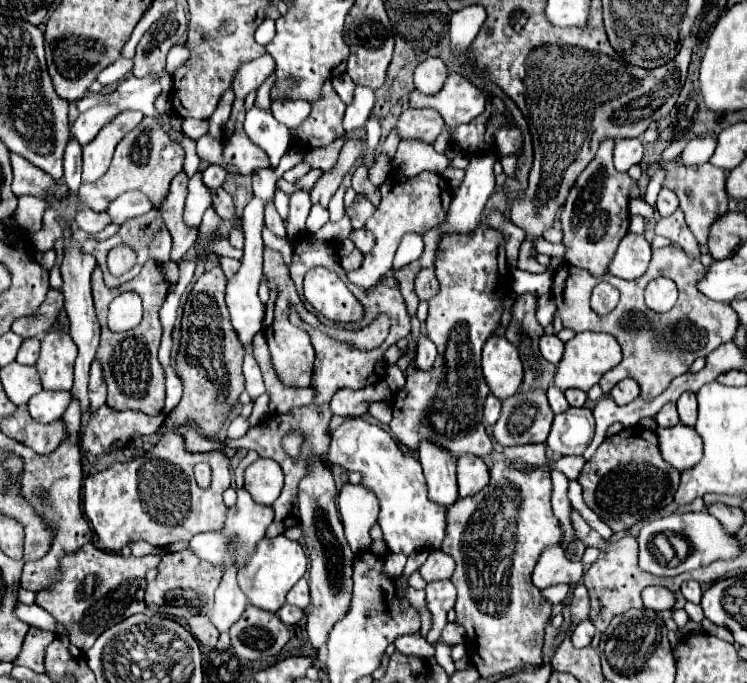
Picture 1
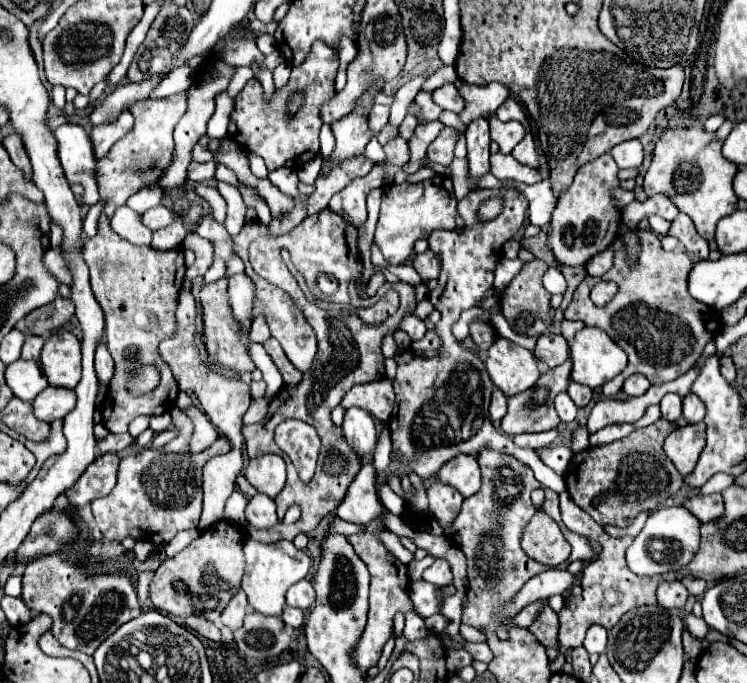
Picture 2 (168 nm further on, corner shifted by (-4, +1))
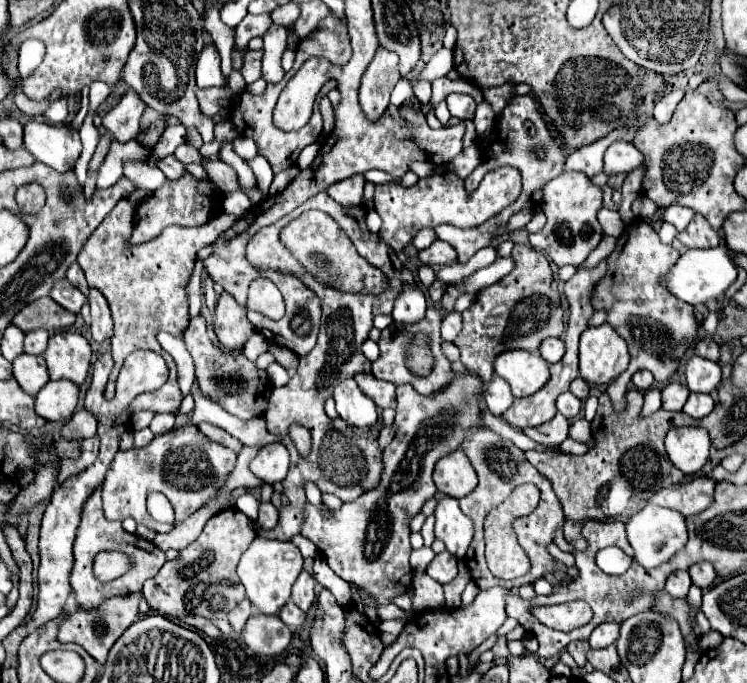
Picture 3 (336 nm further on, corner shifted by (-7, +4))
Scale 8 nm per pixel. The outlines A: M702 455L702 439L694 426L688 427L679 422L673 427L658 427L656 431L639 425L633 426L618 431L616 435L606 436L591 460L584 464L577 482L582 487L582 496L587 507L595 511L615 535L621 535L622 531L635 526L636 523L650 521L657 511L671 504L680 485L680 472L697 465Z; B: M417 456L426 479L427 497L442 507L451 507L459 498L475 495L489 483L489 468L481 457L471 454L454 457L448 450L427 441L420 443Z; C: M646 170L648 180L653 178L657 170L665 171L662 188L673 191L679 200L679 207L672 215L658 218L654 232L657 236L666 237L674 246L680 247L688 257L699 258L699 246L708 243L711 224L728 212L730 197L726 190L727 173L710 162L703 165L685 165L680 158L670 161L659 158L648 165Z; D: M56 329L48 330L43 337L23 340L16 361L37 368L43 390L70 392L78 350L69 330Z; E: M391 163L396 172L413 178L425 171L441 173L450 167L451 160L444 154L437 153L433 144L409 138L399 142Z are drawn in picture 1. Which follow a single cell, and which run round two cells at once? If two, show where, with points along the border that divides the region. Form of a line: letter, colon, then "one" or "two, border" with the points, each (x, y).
A: two, border (656, 431), (660, 455), (680, 471)
B: two, border (456, 457), (456, 484), (457, 493), (460, 497)
C: two, border (678, 207), (684, 216), (686, 225), (699, 245)
D: two, border (41, 337), (39, 340), (39, 354), (34, 363), (35, 365)
E: one

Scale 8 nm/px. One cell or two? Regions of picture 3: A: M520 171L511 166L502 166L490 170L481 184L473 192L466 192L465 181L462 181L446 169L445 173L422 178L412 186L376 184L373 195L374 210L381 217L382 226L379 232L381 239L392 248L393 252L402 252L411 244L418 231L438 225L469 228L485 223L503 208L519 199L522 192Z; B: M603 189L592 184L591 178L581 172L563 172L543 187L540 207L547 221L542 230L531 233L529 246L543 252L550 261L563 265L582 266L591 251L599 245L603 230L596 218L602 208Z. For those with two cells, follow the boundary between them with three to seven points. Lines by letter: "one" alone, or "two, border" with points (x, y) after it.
A: one
B: one

